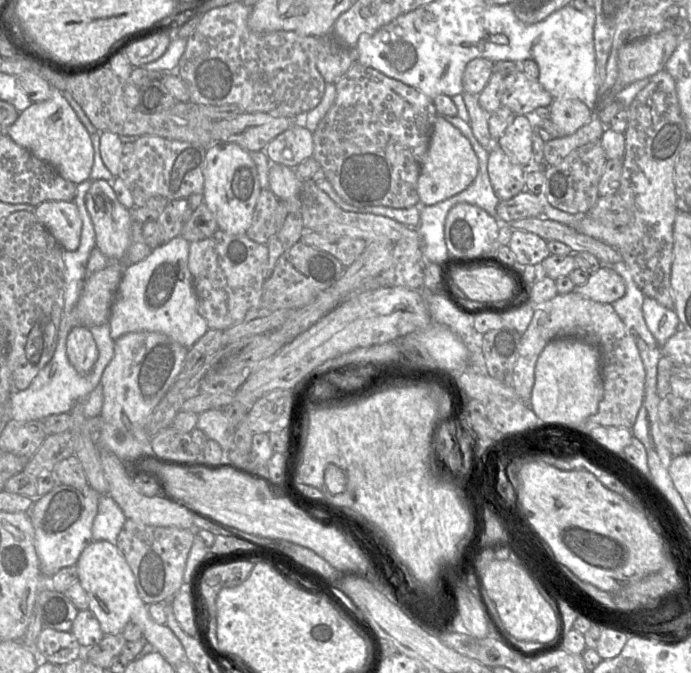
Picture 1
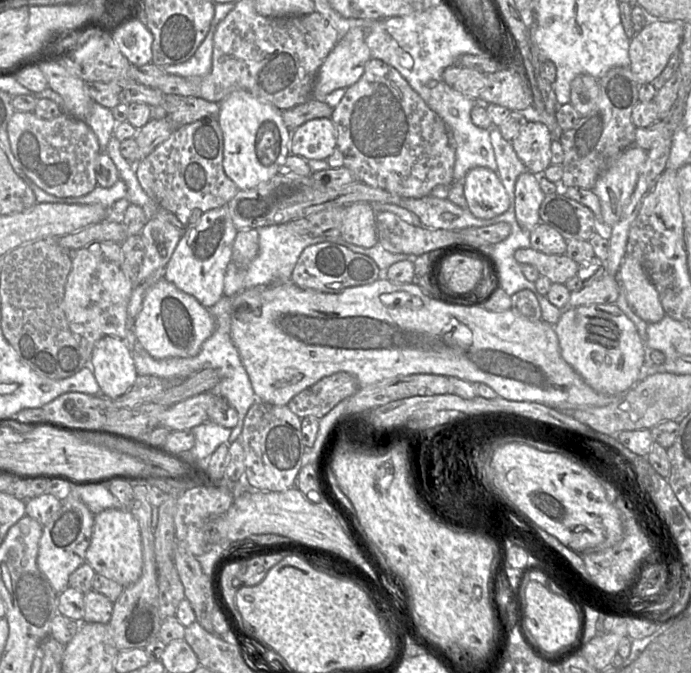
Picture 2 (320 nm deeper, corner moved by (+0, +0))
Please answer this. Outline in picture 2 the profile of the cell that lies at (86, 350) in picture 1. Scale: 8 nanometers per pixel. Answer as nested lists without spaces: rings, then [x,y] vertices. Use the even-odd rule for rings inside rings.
[[[105,336],[95,343],[89,366],[107,399],[126,394],[138,376],[126,342],[115,336]]]

